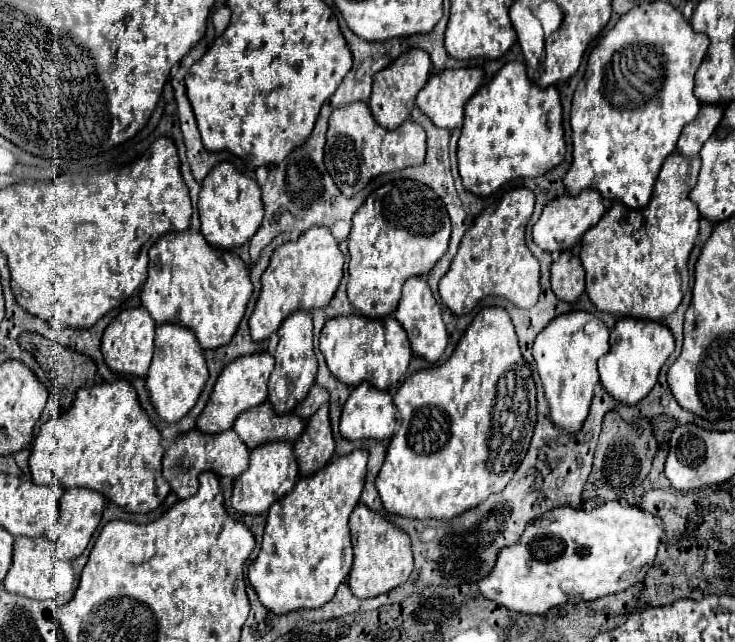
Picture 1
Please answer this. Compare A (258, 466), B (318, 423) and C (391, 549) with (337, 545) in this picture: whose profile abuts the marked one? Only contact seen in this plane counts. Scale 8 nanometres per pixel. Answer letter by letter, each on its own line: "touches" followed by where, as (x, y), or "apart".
A: touches (284, 496)
B: touches (318, 470)
C: touches (350, 542)

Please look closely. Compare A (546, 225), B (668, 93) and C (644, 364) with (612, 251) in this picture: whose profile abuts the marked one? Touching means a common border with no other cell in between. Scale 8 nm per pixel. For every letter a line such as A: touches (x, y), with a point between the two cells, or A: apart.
A: touches (594, 224)
B: touches (652, 189)
C: touches (641, 317)

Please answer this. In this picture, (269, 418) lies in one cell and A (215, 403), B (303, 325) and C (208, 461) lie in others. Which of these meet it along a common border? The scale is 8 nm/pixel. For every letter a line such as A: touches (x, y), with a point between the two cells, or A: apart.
A: touches (246, 410)
B: touches (275, 409)
C: touches (241, 438)

